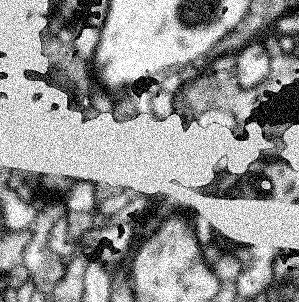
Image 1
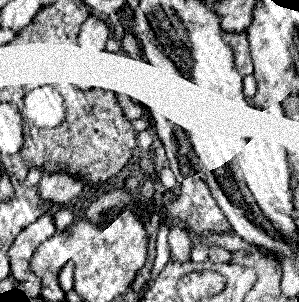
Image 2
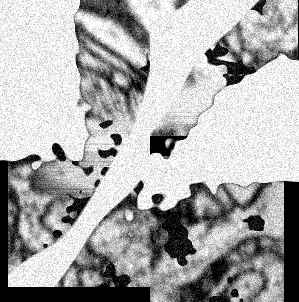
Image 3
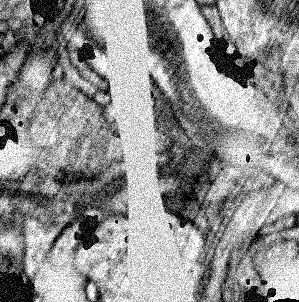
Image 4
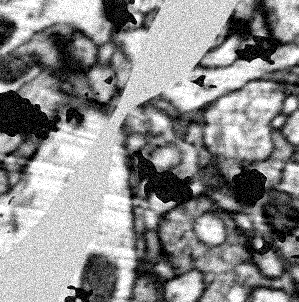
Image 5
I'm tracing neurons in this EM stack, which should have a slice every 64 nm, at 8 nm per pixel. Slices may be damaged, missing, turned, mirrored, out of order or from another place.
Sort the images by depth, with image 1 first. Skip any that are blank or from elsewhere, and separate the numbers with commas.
1, 5, 3, 4, 2

